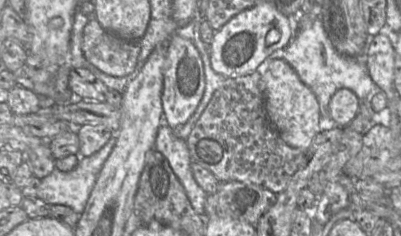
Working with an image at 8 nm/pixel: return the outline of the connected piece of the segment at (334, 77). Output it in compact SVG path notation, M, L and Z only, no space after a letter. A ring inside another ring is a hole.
M316 18L307 29L300 29L290 44L276 52L273 59L281 58L289 63L299 74L307 87L314 93L319 103L321 118L331 118L329 103L335 92L342 88L353 91L360 102L369 100L380 89L375 85L367 69L368 48L373 37L369 36L363 54L347 57L333 46L321 18Z

